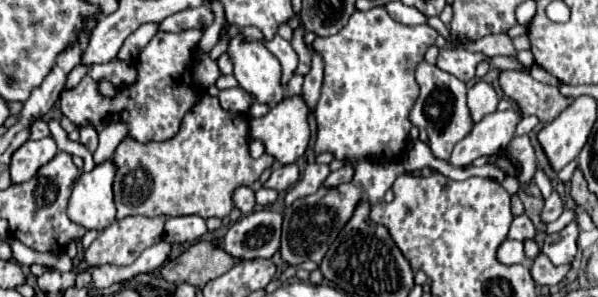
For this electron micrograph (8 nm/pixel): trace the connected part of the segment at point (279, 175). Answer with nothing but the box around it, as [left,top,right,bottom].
[265,163,299,191]

